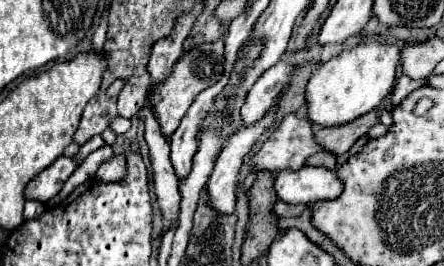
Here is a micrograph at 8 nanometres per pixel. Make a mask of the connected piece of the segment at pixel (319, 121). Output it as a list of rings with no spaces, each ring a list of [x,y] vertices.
[[[365,37],[351,49],[315,67],[307,87],[307,119],[319,127],[339,127],[377,109],[393,91],[395,69],[399,65],[399,47],[385,45],[375,37]]]

